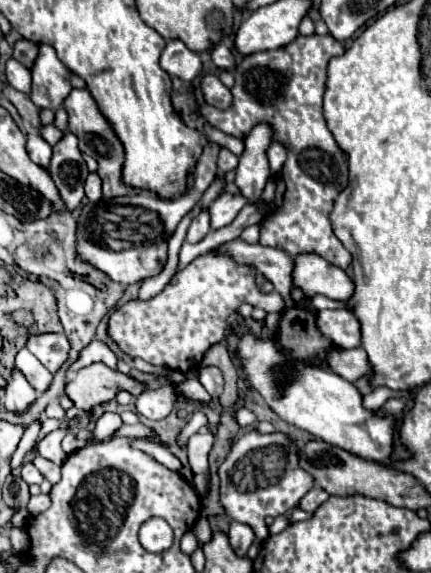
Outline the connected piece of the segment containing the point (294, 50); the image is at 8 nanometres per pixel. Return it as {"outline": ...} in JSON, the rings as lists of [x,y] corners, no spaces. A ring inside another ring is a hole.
{"outline":[[[297,35],[289,45],[247,55],[233,67],[233,103],[227,109],[217,109],[207,103],[199,107],[201,117],[209,125],[237,139],[245,139],[259,123],[269,125],[273,139],[287,151],[287,161],[277,177],[271,211],[261,223],[259,243],[279,247],[291,255],[313,251],[339,269],[351,265],[351,253],[335,237],[329,213],[333,199],[347,185],[347,157],[325,125],[323,93],[327,63],[331,57],[343,53],[345,47],[331,35]]]}

